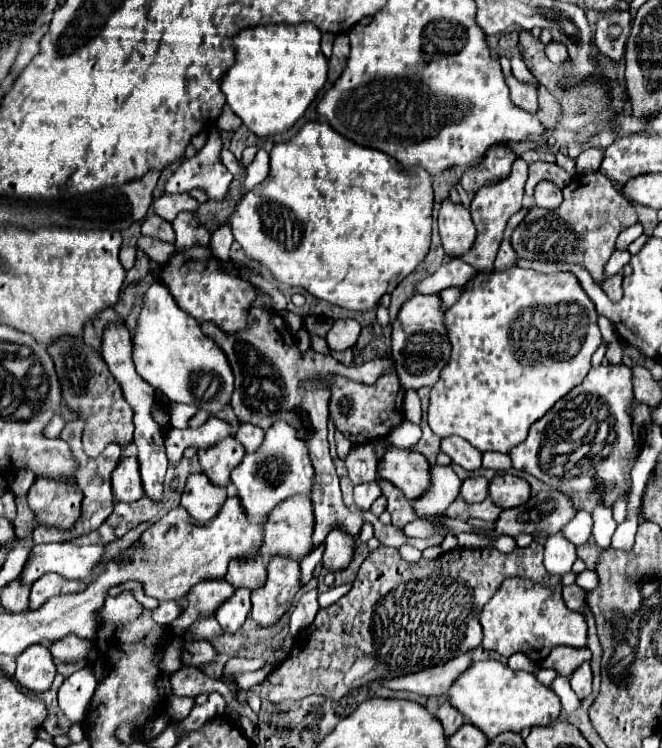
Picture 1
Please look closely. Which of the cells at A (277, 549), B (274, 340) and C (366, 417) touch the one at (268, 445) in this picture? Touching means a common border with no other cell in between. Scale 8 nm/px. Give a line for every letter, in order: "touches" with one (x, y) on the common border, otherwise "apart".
A: touches (287, 500)
B: touches (304, 443)
C: apart

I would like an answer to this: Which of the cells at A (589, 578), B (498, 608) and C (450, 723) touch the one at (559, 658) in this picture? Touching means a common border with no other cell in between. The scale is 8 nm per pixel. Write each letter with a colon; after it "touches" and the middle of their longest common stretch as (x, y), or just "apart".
A: apart
B: touches (561, 645)
C: apart

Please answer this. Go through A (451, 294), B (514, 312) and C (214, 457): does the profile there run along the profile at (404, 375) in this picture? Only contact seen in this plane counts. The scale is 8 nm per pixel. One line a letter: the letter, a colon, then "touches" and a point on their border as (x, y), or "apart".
A: touches (441, 303)
B: touches (450, 350)
C: apart

